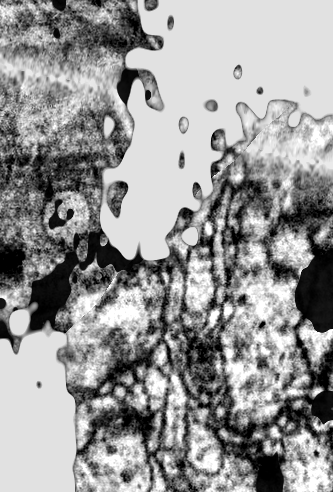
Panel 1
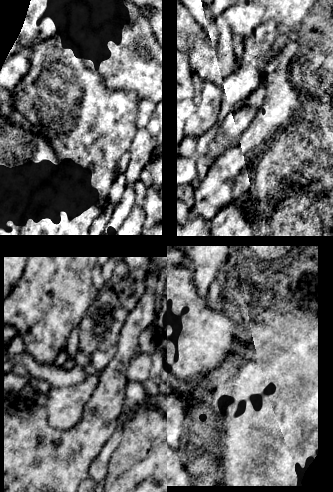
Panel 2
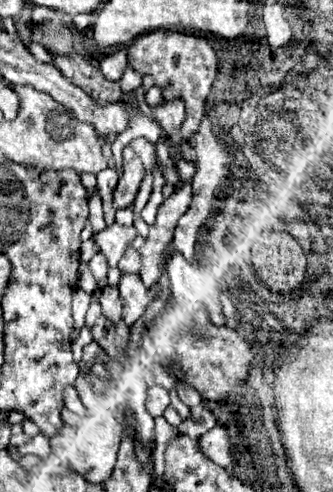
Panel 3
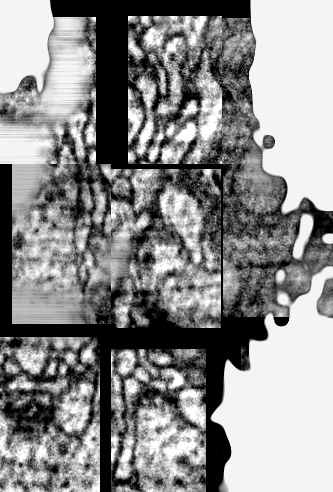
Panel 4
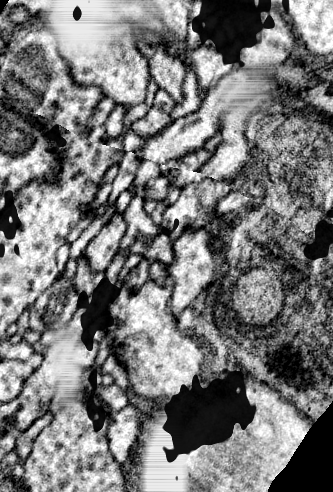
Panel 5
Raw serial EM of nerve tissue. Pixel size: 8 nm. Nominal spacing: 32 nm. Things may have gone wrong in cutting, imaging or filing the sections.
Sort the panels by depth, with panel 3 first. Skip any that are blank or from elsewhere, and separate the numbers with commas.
3, 4, 2, 5, 1

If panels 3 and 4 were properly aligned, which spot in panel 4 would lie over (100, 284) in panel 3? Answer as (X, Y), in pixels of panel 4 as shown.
(102, 207)

